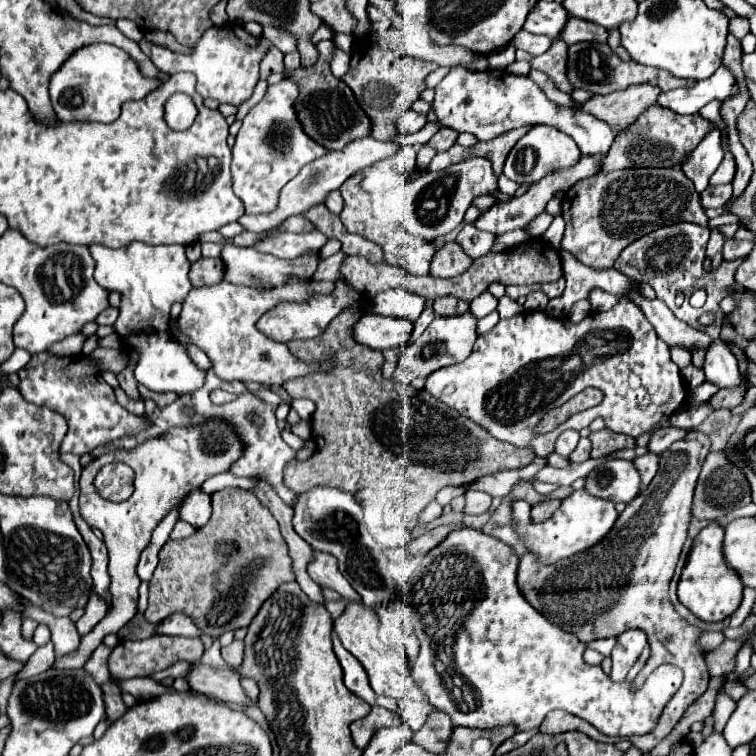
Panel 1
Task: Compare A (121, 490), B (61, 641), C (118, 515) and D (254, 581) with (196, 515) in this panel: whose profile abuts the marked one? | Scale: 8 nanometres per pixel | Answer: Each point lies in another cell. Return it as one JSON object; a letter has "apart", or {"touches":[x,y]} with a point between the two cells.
{"A":"apart","B":"apart","C":{"touches":[186,494]},"D":{"touches":[210,514]}}

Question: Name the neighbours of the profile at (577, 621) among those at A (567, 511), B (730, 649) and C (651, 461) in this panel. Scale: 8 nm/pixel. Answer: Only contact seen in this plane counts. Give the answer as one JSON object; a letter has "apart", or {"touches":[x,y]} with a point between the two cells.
{"A":{"touches":[575,553]},"B":{"touches":[706,664]},"C":{"touches":[655,473]}}

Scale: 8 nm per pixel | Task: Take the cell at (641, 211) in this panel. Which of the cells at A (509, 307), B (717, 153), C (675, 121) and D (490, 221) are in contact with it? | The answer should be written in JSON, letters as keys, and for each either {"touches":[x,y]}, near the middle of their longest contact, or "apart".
{"A":"apart","B":{"touches":[690,179]},"C":{"touches":[638,167]},"D":{"touches":[580,180]}}

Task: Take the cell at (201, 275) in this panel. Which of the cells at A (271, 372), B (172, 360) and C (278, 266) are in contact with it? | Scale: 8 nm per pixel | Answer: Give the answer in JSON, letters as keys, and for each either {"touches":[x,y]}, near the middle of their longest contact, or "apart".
{"A":{"touches":[207,285]},"B":{"touches":[189,277]},"C":{"touches":[225,267]}}

